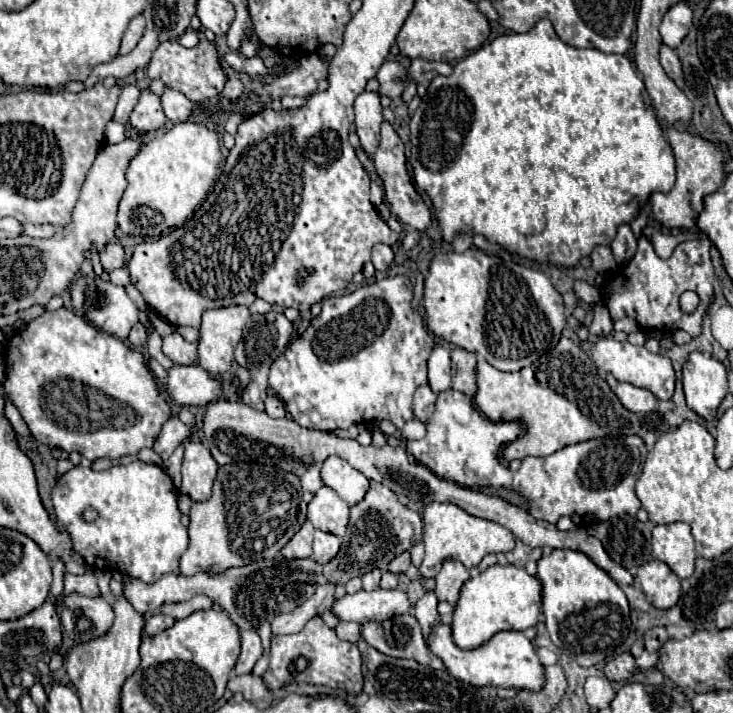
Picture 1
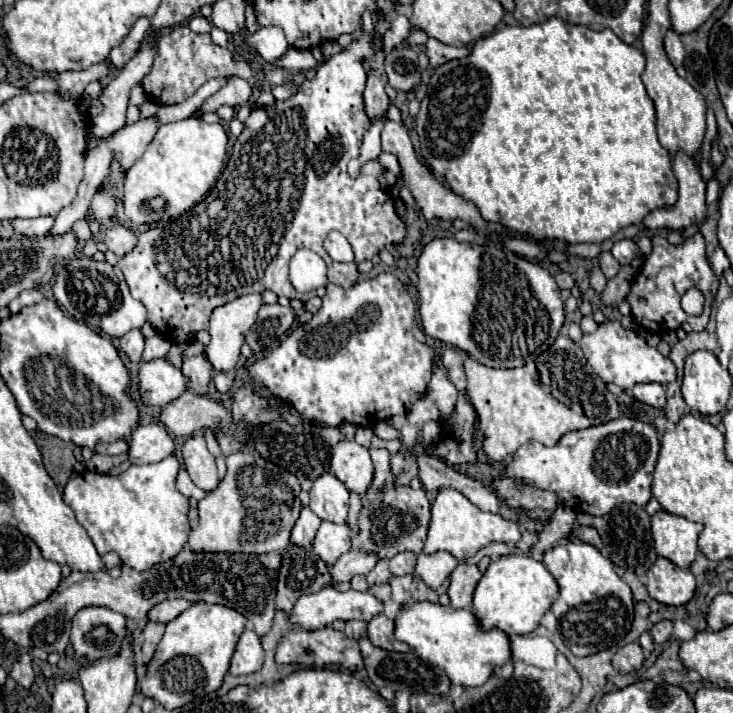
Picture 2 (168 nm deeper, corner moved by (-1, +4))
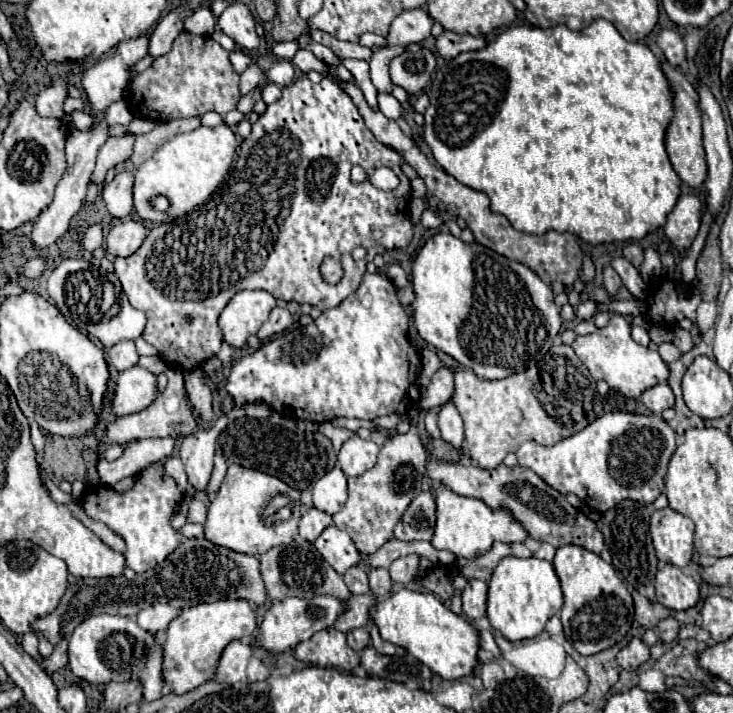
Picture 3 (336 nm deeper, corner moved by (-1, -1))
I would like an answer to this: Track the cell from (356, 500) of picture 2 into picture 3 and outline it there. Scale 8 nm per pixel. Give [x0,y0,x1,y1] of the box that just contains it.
[334,425,426,557]

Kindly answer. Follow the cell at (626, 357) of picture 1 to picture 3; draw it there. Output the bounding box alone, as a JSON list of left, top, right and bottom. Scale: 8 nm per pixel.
[572,313,670,399]

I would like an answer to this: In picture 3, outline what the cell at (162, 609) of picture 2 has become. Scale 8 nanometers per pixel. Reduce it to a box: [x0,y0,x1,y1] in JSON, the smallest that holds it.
[136,603,178,633]

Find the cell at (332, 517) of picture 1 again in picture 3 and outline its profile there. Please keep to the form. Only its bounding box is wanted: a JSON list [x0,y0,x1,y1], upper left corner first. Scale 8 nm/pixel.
[314,465,346,515]

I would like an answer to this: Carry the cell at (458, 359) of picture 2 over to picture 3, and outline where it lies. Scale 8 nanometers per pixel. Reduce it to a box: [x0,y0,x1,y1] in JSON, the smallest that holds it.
[420,367,454,409]

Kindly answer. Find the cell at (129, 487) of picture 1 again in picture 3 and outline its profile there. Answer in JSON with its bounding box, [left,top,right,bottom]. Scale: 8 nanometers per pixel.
[84,463,184,573]

